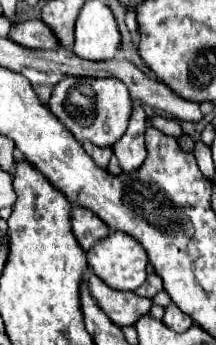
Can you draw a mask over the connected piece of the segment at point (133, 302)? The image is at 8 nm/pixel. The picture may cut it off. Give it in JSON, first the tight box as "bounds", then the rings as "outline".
{"bounds":[88,273,152,327],"outline":[[[90,273],[88,277],[88,287],[92,297],[118,327],[134,325],[136,319],[140,319],[140,315],[146,315],[152,307],[150,299],[138,297],[132,291],[116,291],[104,285],[102,279],[98,279],[94,273]]]}

